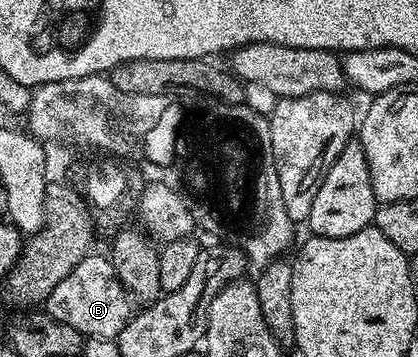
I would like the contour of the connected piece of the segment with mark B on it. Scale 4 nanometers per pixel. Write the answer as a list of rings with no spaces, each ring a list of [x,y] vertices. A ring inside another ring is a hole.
[[[90,254],[55,290],[51,290],[47,301],[48,315],[53,319],[63,322],[67,326],[75,326],[82,337],[101,336],[105,340],[112,340],[127,326],[131,315],[131,297],[124,286],[120,284],[119,278],[113,269],[109,258]]]

